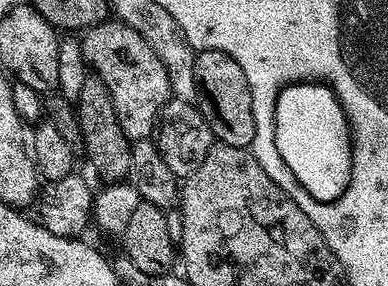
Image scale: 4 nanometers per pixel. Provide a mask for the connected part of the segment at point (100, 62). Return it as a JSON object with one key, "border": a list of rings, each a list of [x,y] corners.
{"border":[[[118,21],[100,22],[85,36],[80,42],[86,64],[90,68],[99,69],[113,98],[123,133],[132,141],[150,138],[166,110],[165,102],[169,99],[169,75],[164,71],[162,56],[153,52],[139,33]]]}

